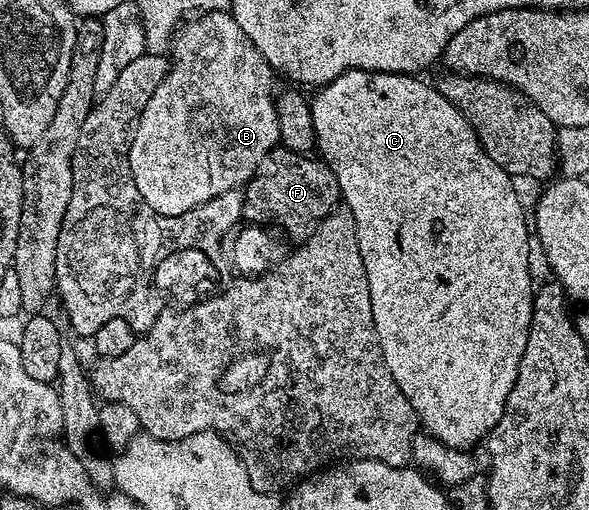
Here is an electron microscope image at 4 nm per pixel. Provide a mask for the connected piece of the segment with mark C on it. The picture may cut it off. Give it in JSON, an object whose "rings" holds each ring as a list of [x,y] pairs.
{"rings":[[[348,70],[342,76],[335,78],[334,81],[327,82],[326,85],[319,87],[315,91],[316,99],[313,97],[310,105],[312,107],[312,119],[314,120],[314,132],[316,133],[316,150],[328,169],[334,172],[334,176],[338,180],[343,205],[354,216],[354,224],[358,232],[358,248],[362,252],[362,264],[366,268],[366,280],[370,284],[370,304],[374,312],[374,328],[380,338],[380,347],[382,348],[382,356],[386,360],[386,368],[390,368],[390,376],[394,376],[394,384],[398,384],[398,388],[402,388],[402,396],[406,396],[406,400],[410,400],[419,425],[427,433],[432,434],[438,440],[442,440],[442,444],[453,446],[459,450],[466,450],[475,447],[475,442],[483,443],[487,439],[488,433],[498,424],[498,420],[502,420],[506,400],[510,396],[510,388],[514,388],[514,384],[518,380],[518,372],[522,364],[522,352],[526,352],[526,340],[530,336],[530,316],[532,315],[532,295],[534,293],[532,274],[528,271],[530,222],[529,219],[528,222],[524,219],[524,206],[520,203],[519,196],[516,195],[515,184],[517,185],[517,183],[514,181],[513,175],[507,174],[498,164],[494,164],[494,160],[490,160],[490,156],[486,156],[474,128],[468,123],[466,116],[462,116],[459,108],[450,100],[446,100],[446,96],[442,96],[440,89],[433,83],[431,86],[430,83],[423,82],[422,79],[423,77],[411,74],[391,74],[390,72],[377,74],[374,70]]]}

